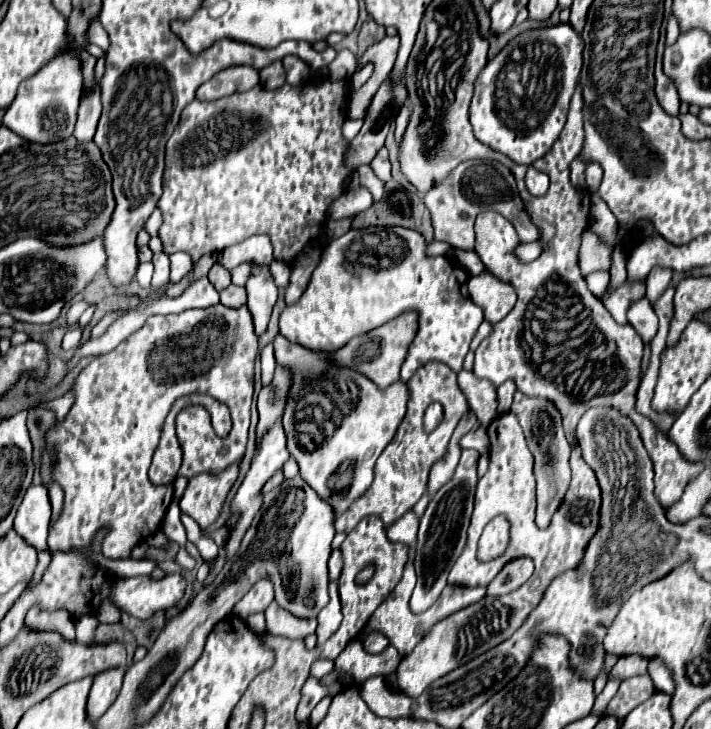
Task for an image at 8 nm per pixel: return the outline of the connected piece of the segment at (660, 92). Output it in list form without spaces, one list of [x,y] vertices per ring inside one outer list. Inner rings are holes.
[[[656,69],[654,75],[656,75],[656,97],[658,97],[660,105],[664,107],[666,113],[678,115],[680,97],[678,97],[678,91],[674,89],[674,83],[662,73],[662,69]]]

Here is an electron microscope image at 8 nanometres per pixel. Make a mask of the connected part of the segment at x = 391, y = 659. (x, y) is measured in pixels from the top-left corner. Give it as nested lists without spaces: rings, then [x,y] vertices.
[[[355,639],[348,643],[346,649],[336,657],[334,671],[322,677],[320,681],[322,685],[332,685],[334,681],[338,681],[342,673],[346,673],[346,675],[352,675],[358,685],[362,685],[362,681],[366,681],[368,677],[374,677],[374,675],[388,677],[396,673],[398,665],[400,665],[400,655],[394,645],[388,645],[378,655],[370,655],[364,649],[362,641]]]

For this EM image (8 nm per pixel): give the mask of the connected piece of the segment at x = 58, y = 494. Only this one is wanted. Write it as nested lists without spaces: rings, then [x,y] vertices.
[[[50,485],[48,491],[50,491],[50,503],[52,503],[52,521],[50,521],[50,525],[54,525],[54,521],[58,519],[58,513],[62,511],[64,493],[62,493],[62,489],[58,485]]]

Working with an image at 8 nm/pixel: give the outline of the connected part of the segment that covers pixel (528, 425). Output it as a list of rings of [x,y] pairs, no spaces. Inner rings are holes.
[[[516,391],[510,411],[516,413],[516,417],[518,417],[522,429],[524,429],[524,435],[528,439],[530,451],[534,453],[534,459],[536,459],[536,463],[534,463],[537,499],[535,523],[538,528],[546,529],[552,521],[552,515],[558,511],[558,505],[560,505],[562,497],[566,495],[566,489],[568,489],[568,483],[570,483],[572,445],[564,437],[562,417],[550,401],[534,399],[534,397],[528,397],[528,395]]]

